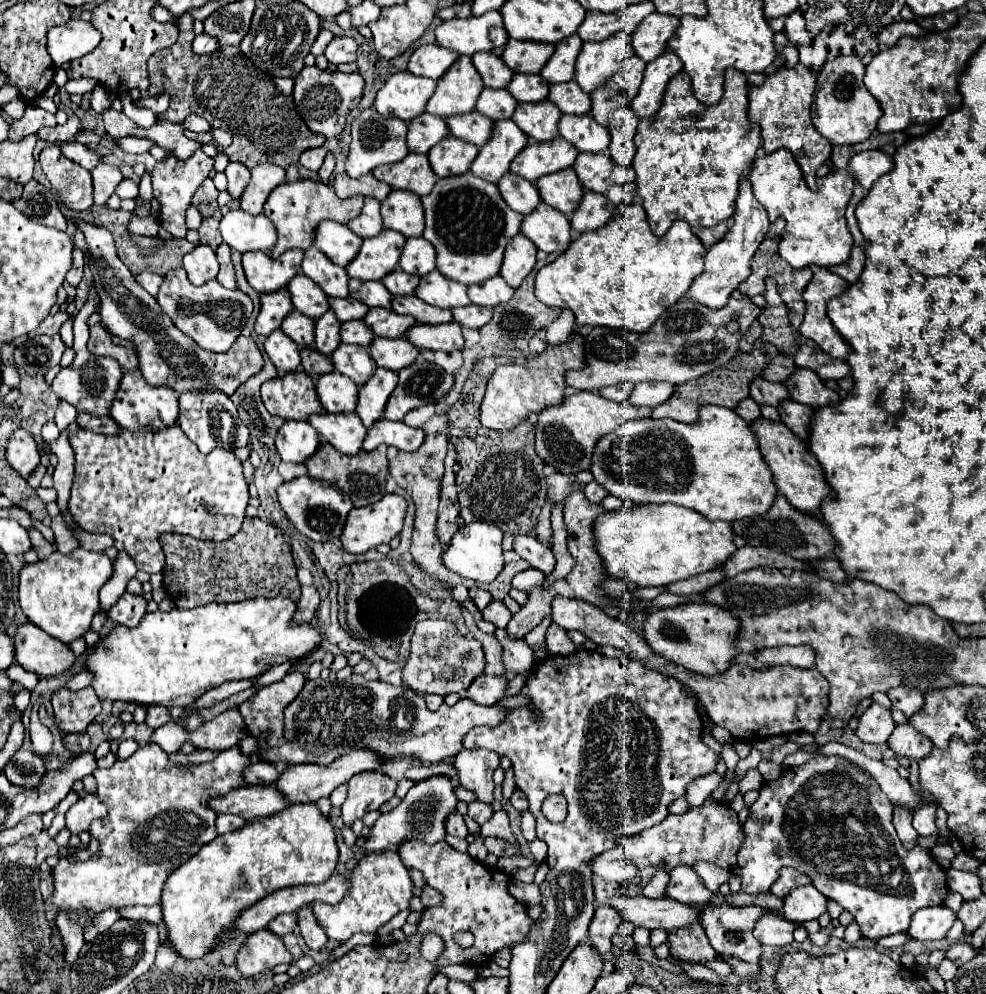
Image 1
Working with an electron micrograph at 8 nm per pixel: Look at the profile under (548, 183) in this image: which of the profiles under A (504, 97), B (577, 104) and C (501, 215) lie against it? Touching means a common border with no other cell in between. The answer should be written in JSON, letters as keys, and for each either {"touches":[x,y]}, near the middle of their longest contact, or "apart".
{"A":"apart","B":"apart","C":"apart"}

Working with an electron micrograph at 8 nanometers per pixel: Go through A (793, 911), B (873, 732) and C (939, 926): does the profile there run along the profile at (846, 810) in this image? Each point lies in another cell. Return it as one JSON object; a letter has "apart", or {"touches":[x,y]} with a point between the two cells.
{"A":{"touches":[820,892]},"B":"apart","C":{"touches":[920,909]}}

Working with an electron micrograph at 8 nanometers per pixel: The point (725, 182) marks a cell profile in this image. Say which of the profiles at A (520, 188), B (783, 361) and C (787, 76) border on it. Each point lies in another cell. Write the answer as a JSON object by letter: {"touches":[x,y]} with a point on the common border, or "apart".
{"A":"apart","B":"apart","C":{"touches":[750,119]}}

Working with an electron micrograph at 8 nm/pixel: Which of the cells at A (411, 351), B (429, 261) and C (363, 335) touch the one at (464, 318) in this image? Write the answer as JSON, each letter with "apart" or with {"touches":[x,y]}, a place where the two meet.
{"A":"apart","B":"apart","C":"apart"}

